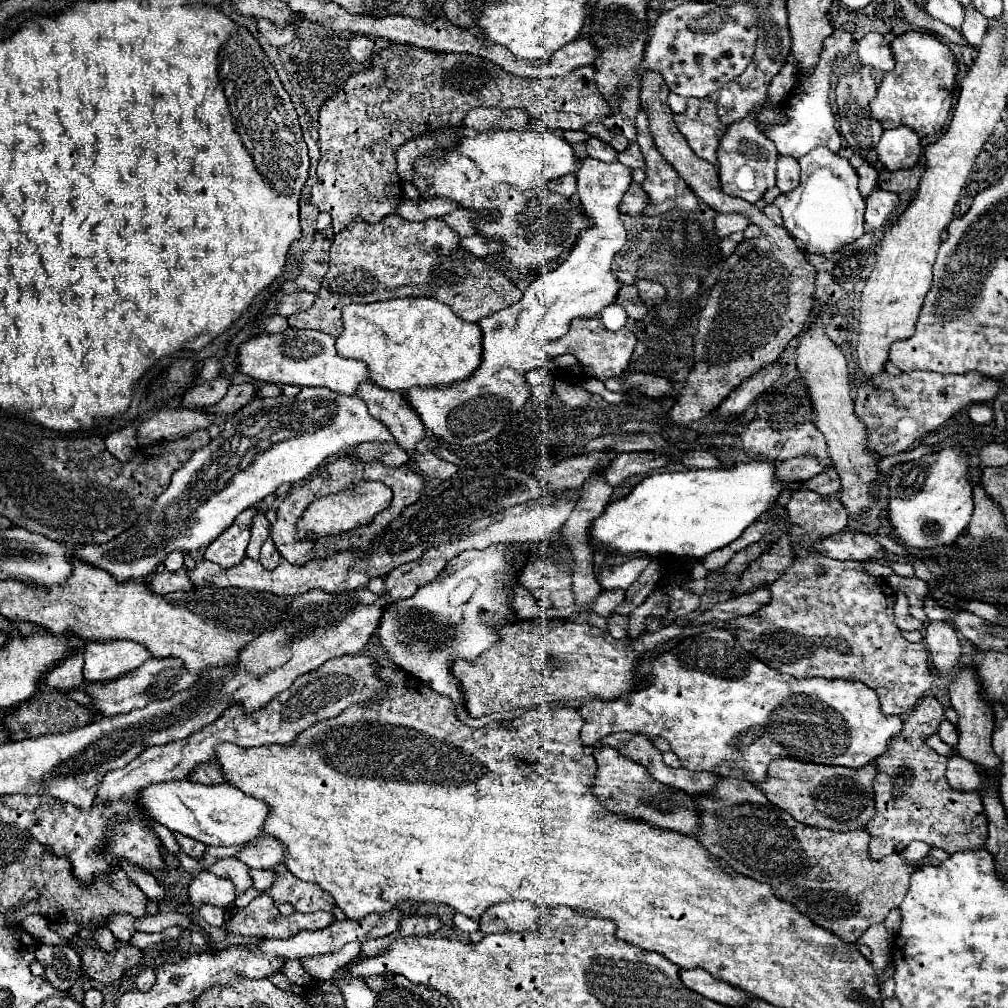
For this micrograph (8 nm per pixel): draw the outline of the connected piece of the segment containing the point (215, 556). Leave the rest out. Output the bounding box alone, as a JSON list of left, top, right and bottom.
[205,508,257,568]

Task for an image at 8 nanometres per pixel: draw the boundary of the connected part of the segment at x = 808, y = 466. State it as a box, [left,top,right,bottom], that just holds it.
[775,456,827,482]

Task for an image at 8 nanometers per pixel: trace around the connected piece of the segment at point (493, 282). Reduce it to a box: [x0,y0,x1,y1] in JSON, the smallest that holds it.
[289,214,523,338]

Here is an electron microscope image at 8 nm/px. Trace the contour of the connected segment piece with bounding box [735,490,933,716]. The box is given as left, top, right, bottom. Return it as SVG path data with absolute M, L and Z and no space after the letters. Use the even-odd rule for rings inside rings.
M797 490L787 504L789 522L793 522L789 534L797 542L795 546L795 564L771 584L771 602L757 610L753 616L737 618L735 636L741 646L763 660L769 668L791 674L793 678L843 678L843 680L857 680L871 686L881 702L883 714L887 716L901 716L925 696L933 682L933 674L929 670L929 654L925 644L911 644L903 638L901 630L895 624L893 604L895 594L887 586L885 580L873 578L863 572L859 562L839 562L813 552L813 542L817 538L825 538L831 534L841 532L847 526L849 514L841 500L827 500L811 490ZM815 566L825 566L827 572L819 574Z

